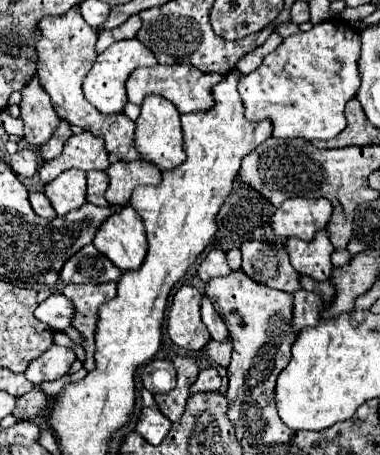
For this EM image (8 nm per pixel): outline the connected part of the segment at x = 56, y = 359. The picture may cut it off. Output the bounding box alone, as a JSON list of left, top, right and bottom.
[25,345,75,387]

